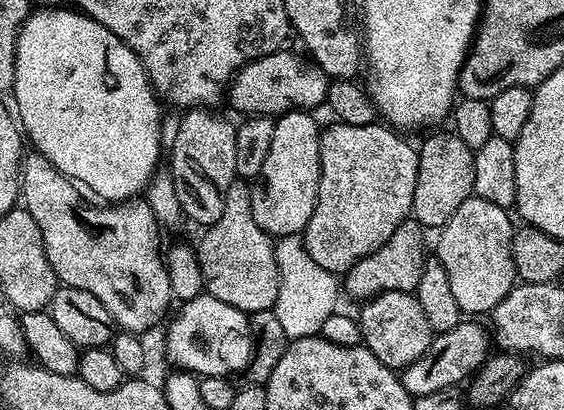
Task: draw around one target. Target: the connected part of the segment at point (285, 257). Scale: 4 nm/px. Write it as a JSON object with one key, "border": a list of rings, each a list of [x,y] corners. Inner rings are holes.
{"border":[[[301,234],[276,239],[273,251],[279,268],[279,296],[275,300],[272,311],[275,316],[279,316],[279,324],[283,327],[283,332],[287,332],[290,340],[320,335],[327,316],[338,313],[339,310],[338,275],[327,272],[327,268],[311,260],[311,252],[307,252],[305,239]]]}

